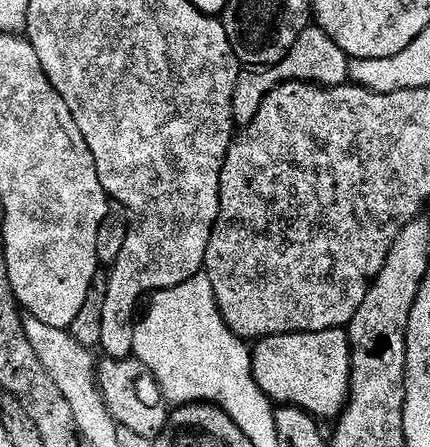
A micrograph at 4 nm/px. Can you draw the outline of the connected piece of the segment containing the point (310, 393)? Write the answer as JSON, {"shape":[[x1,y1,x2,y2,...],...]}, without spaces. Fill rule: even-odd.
{"shape":[[344,328,266,336,255,341,251,353,254,382,277,405,301,408,321,421,344,411,352,381,352,351]]}

